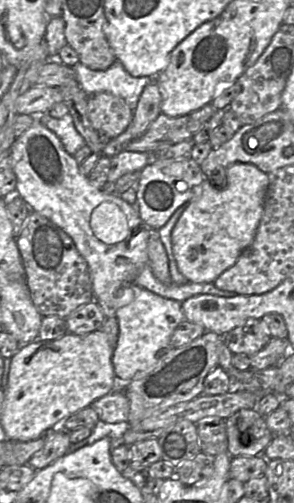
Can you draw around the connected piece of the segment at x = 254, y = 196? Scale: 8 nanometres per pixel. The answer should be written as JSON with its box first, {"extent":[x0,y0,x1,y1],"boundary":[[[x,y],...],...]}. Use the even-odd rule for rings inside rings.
{"extent":[172,163,269,283],"boundary":[[[234,163],[226,169],[226,187],[219,188],[205,178],[189,202],[172,234],[172,250],[179,272],[193,283],[213,283],[225,270],[232,267],[253,242],[261,221],[269,186],[269,176],[250,163]]]}

